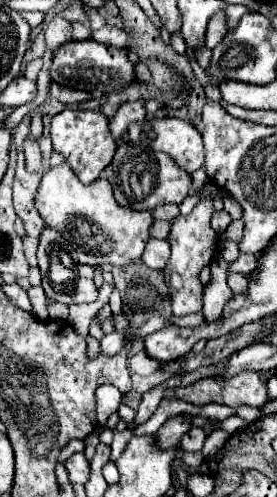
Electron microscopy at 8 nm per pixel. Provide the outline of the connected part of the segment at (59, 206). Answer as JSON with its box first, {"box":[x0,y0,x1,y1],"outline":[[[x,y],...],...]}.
{"box":[36,163,154,265],"outline":[[[62,163],[42,177],[36,193],[36,209],[42,213],[46,225],[58,229],[70,247],[78,253],[78,261],[86,265],[130,265],[142,257],[142,251],[150,239],[150,227],[154,223],[152,211],[124,209],[112,195],[108,179],[100,177],[90,185],[80,183],[70,165]]]}

